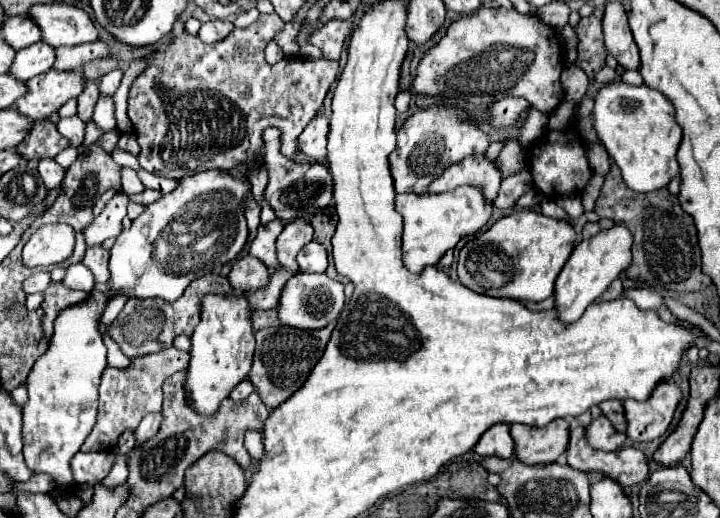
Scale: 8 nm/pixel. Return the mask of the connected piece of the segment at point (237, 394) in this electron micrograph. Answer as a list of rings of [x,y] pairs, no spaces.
[[[246,377],[246,379],[242,379],[242,383],[238,383],[232,391],[230,391],[230,399],[234,399],[234,401],[242,401],[242,399],[246,399],[250,393],[254,391],[254,387],[252,387],[252,383],[250,383],[250,379]]]

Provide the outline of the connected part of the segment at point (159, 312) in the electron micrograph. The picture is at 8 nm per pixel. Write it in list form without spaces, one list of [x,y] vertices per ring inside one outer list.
[[[208,273],[188,285],[188,289],[182,293],[180,299],[168,303],[164,299],[128,299],[118,319],[108,327],[110,337],[120,345],[126,357],[134,355],[148,355],[154,351],[162,351],[166,345],[160,341],[160,335],[192,335],[194,327],[200,319],[200,301],[204,295],[230,295],[234,289],[230,287],[228,279],[216,273]]]

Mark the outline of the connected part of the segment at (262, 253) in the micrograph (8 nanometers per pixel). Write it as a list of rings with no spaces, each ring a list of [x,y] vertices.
[[[274,219],[266,225],[260,225],[256,237],[250,241],[250,249],[248,249],[250,255],[262,259],[270,271],[274,271],[274,267],[278,267],[276,237],[282,233],[282,229],[284,229],[284,223],[280,219]]]

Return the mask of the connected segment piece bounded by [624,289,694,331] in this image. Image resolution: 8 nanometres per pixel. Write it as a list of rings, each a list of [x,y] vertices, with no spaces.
[[[628,289],[628,291],[624,291],[624,297],[632,299],[640,309],[652,309],[652,311],[656,311],[656,313],[658,313],[664,321],[668,321],[668,323],[672,321],[672,323],[688,329],[688,331],[694,329],[692,323],[686,323],[686,321],[678,319],[678,317],[668,309],[668,305],[664,303],[664,299],[662,299],[656,291],[652,291],[652,289]]]

